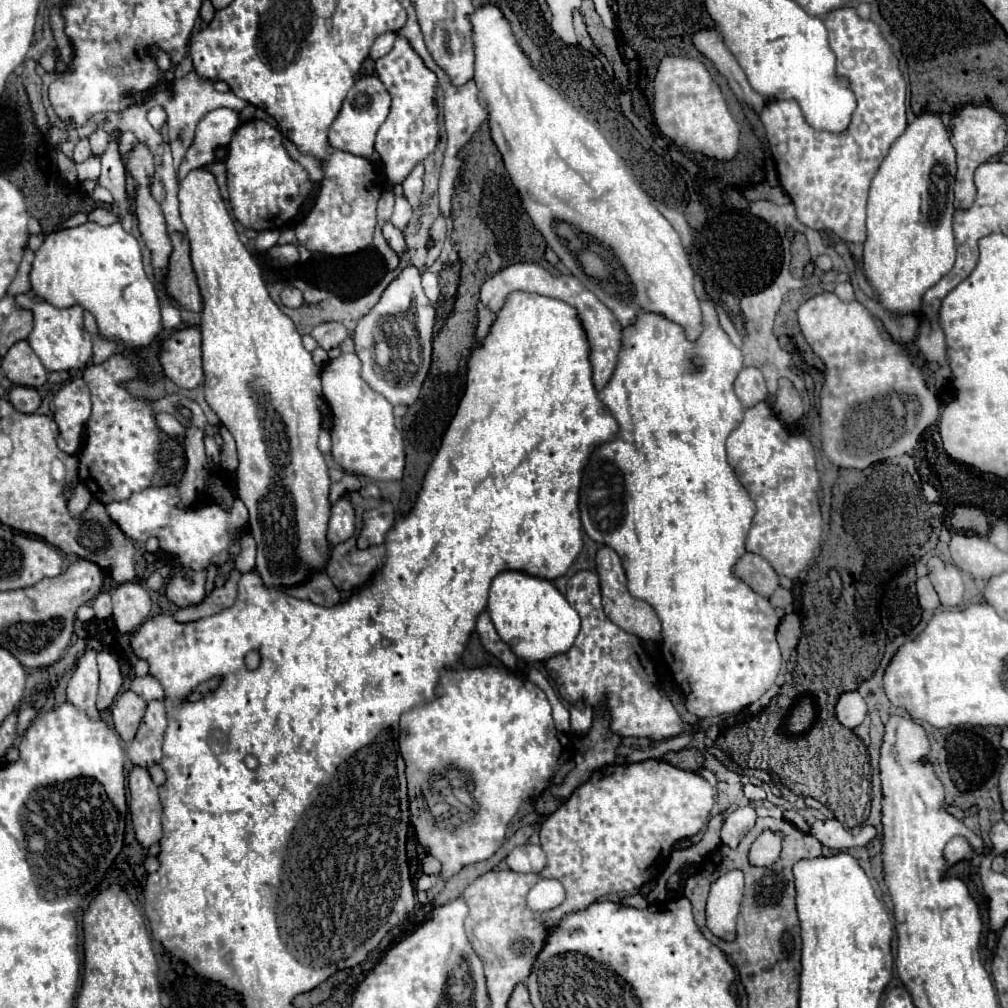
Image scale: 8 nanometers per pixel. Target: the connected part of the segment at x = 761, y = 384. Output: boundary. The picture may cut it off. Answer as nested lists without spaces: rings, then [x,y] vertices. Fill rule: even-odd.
[[[744,367],[734,381],[734,389],[744,407],[752,407],[768,395],[764,375],[758,367]]]

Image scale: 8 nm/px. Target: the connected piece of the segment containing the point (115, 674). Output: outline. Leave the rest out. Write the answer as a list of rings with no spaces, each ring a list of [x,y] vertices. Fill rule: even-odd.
[[[110,651],[98,653],[98,671],[100,671],[100,691],[98,691],[98,709],[106,709],[116,693],[122,687],[122,673],[116,657]]]

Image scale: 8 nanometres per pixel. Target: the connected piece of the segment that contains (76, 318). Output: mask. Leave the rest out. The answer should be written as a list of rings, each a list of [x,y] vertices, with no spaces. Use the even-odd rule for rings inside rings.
[[[16,295],[16,303],[34,313],[34,329],[28,337],[30,347],[40,357],[48,371],[70,371],[84,369],[92,359],[92,337],[82,327],[82,307],[74,305],[68,309],[56,309],[46,301],[32,299],[28,295]]]

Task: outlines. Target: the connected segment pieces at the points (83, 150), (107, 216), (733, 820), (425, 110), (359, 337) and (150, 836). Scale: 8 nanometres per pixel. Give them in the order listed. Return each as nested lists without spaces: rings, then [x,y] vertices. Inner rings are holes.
[[[80,139],[76,143],[76,149],[74,149],[74,155],[72,155],[72,161],[74,163],[82,163],[86,161],[88,157],[92,157],[92,151],[90,151],[90,143],[86,139]]]
[[[94,209],[90,215],[88,215],[88,221],[94,221],[98,225],[110,225],[116,221],[116,215],[112,211],[106,211],[106,209]]]
[[[752,805],[738,807],[730,815],[724,817],[722,825],[722,843],[728,847],[738,847],[738,843],[744,839],[744,835],[754,827],[756,823],[756,809]]]
[[[396,37],[392,51],[376,61],[376,73],[392,97],[388,119],[380,125],[376,135],[376,151],[382,157],[384,173],[392,185],[402,183],[412,169],[434,151],[438,143],[438,107],[436,107],[436,75],[430,71],[420,55],[410,47],[408,39]]]
[[[416,267],[404,269],[396,281],[382,293],[374,309],[364,315],[354,329],[356,355],[362,361],[364,381],[392,405],[412,405],[430,369],[434,305],[422,291],[420,271]]]
[[[134,767],[128,775],[130,787],[130,813],[136,831],[136,841],[142,847],[150,847],[162,837],[162,805],[158,797],[158,787],[152,783],[150,775],[142,767]]]

